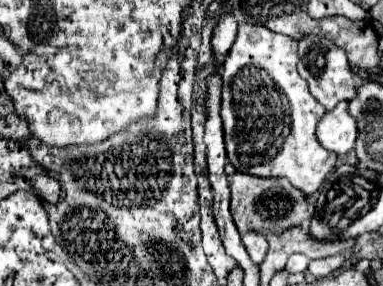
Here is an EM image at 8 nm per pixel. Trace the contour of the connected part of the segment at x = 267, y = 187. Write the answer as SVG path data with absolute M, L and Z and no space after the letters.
M234 173L228 181L232 189L230 209L240 233L248 233L248 231L280 233L286 231L288 227L302 225L302 221L310 219L306 195L300 193L296 187L292 187L288 179L260 179L254 175Z

